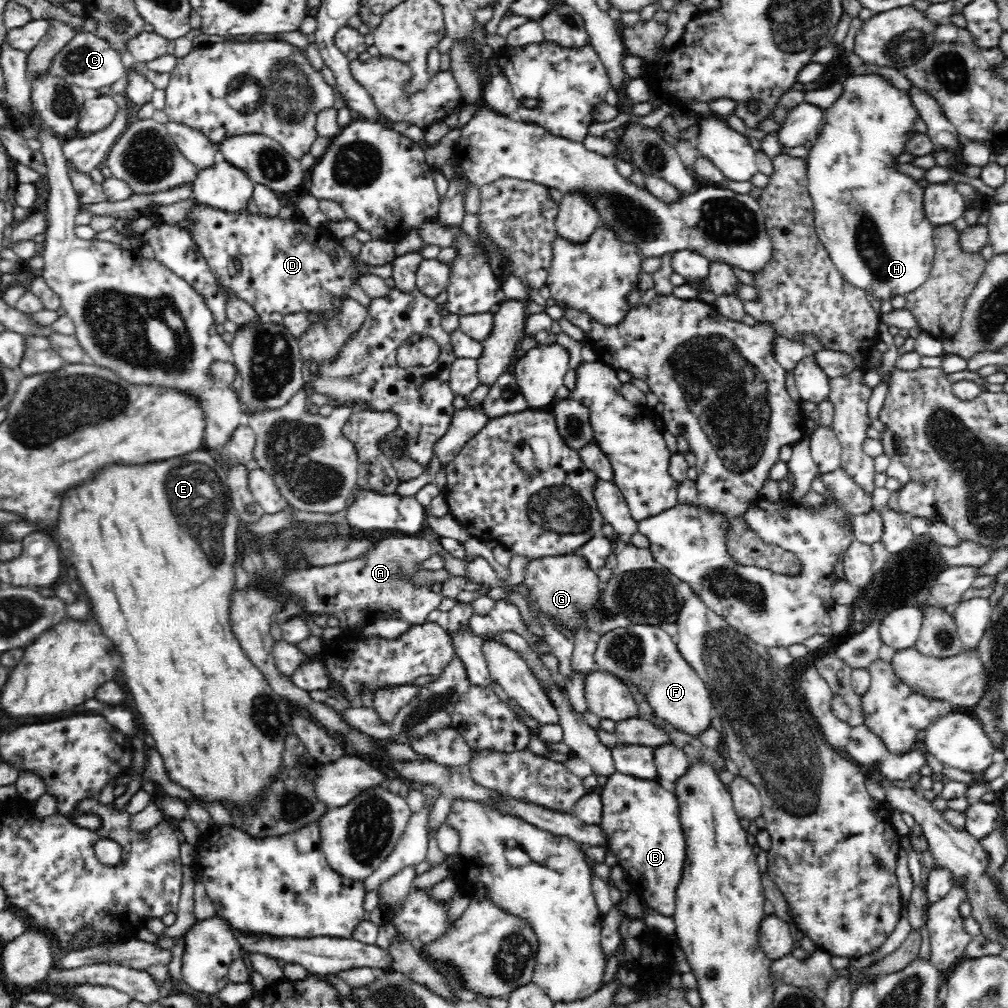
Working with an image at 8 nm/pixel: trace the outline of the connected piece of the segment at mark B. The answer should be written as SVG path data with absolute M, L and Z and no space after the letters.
M616 772L604 787L598 790L602 799L602 822L600 827L608 833L610 850L620 866L628 871L629 878L639 895L655 910L664 916L675 913L675 896L685 859L685 838L677 816L676 797L671 787L662 782L640 781Z

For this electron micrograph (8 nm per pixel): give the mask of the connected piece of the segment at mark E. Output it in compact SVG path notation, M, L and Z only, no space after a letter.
M197 450L184 456L176 456L164 462L152 462L140 465L140 470L114 468L104 470L108 474L92 478L94 484L80 486L76 494L68 494L68 502L64 502L61 511L59 526L51 533L58 544L62 557L72 564L76 571L77 580L82 584L88 600L90 600L90 614L100 627L102 635L112 643L113 650L119 654L121 666L126 676L126 685L136 702L136 712L142 718L145 730L155 740L156 751L161 754L169 778L176 784L190 790L200 800L208 802L234 801L248 811L249 802L254 795L263 789L264 785L273 782L278 774L277 766L281 763L284 748L284 739L293 732L289 723L289 712L294 707L290 699L276 694L268 679L262 674L233 632L232 625L232 594L236 588L236 564L241 564L238 551L238 525L240 520L236 510L232 507L226 484L228 469L216 459L209 450Z

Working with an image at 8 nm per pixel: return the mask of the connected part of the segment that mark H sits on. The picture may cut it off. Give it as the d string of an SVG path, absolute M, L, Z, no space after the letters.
M878 75L856 76L855 78L846 78L842 94L830 108L826 109L823 118L824 124L821 126L819 136L814 142L815 146L808 152L807 156L807 187L809 195L813 200L814 220L816 232L822 241L822 244L829 252L829 258L837 268L837 272L844 277L849 285L856 286L866 292L869 299L878 300L884 303L894 296L908 297L914 293L916 288L920 288L926 282L929 272L935 259L935 245L933 244L933 228L935 227L924 214L923 209L923 190L924 188L918 184L914 178L908 178L904 174L900 174L894 169L894 164L898 164L897 159L904 154L905 141L904 134L914 128L914 120L918 116L917 110L914 108L911 99L908 99L904 93L896 89L892 89L882 77Z

